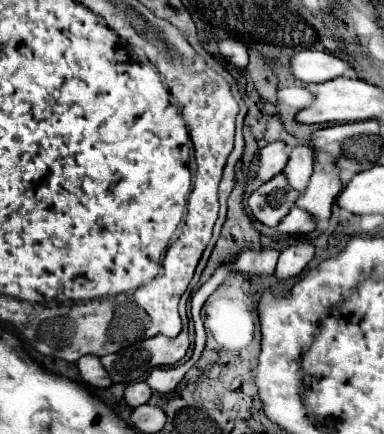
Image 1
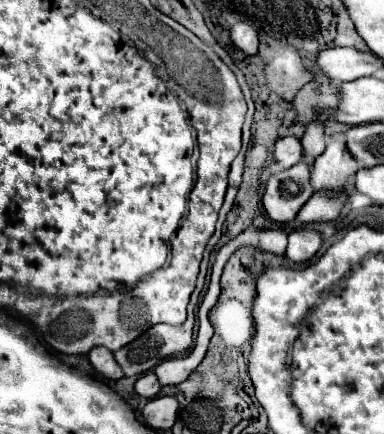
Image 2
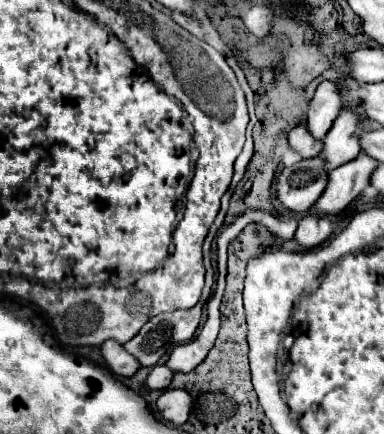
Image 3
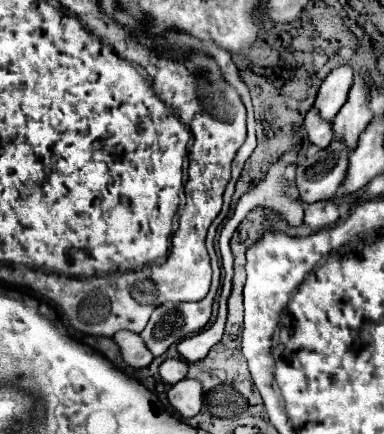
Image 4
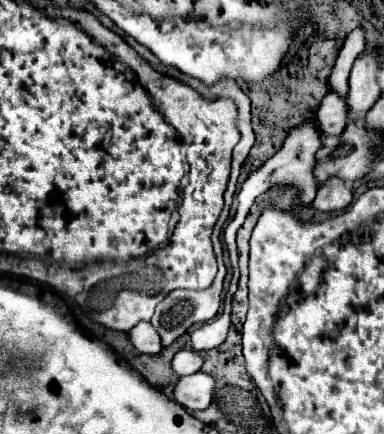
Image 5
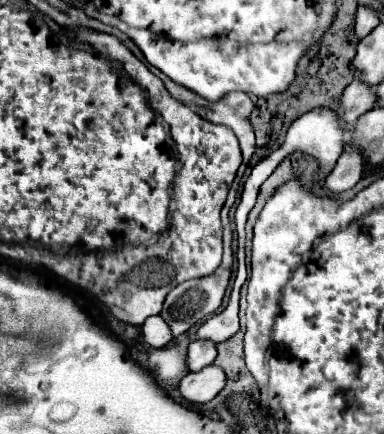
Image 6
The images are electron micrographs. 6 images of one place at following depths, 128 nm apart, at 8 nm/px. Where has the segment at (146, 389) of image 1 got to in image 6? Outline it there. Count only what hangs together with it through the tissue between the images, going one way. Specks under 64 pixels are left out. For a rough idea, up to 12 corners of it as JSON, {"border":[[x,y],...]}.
{"border":[[194,340],[188,368],[196,372],[216,360],[216,342]]}

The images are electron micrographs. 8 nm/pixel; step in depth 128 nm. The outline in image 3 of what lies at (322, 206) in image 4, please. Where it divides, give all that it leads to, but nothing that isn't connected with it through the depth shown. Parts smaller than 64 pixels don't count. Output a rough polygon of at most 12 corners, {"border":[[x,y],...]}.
{"border":[[308,214],[294,238],[304,250],[322,244],[332,234],[328,218]]}

